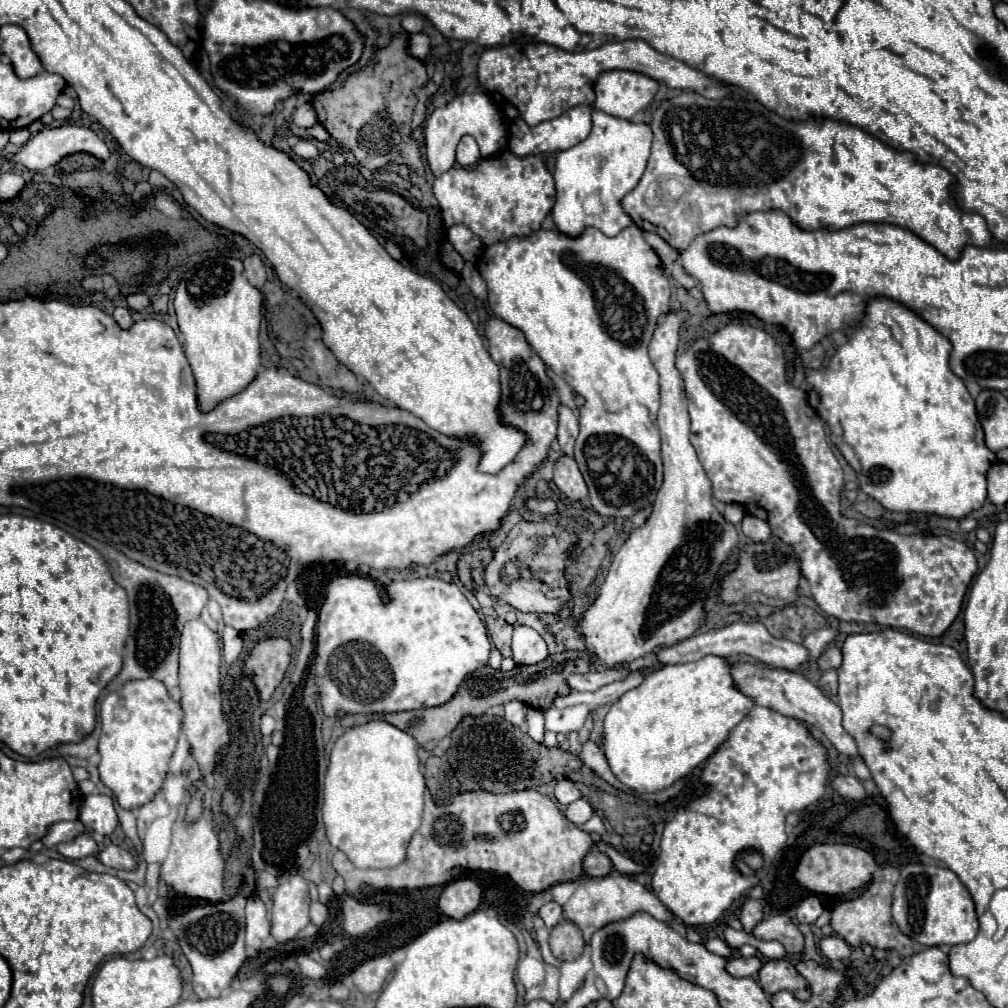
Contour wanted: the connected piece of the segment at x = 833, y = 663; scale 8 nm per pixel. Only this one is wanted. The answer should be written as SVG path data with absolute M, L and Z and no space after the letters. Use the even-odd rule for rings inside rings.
M829 647L821 657L819 657L819 667L823 669L823 671L829 671L829 669L835 669L835 667L839 667L841 665L841 649L839 647Z

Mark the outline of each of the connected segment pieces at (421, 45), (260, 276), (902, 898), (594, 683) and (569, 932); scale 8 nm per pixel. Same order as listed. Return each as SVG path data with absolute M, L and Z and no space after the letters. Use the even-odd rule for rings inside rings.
M417 33L409 37L409 45L407 45L407 53L419 61L425 61L425 57L429 55L429 37L425 33Z
M251 255L243 263L245 263L245 275L251 281L251 285L261 289L263 283L267 281L267 277L265 277L265 267L263 267L263 261L259 259L259 255Z
M909 863L901 869L899 883L893 891L893 919L899 929L913 941L933 945L959 945L975 939L979 931L975 905L959 877L941 865Z
M619 667L619 669L605 669L605 671L597 671L597 669L589 669L589 673L581 675L581 673L573 673L567 677L567 685L575 691L597 691L599 687L613 683L617 679L623 679L627 675L627 669Z
M563 921L551 929L549 945L555 959L559 961L575 961L585 949L583 935L579 933L577 925L571 921Z

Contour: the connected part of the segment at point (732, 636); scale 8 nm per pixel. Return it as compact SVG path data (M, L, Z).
M739 621L739 623L733 623L733 625L727 625L723 629L715 629L715 631L709 631L709 633L699 633L699 635L693 635L677 645L671 645L671 647L663 647L657 651L657 657L661 663L689 663L689 661L697 661L697 659L703 659L707 655L719 655L719 657L731 657L731 655L747 655L747 657L753 657L765 665L771 665L771 667L777 667L777 669L787 669L787 671L797 671L801 669L807 659L809 659L809 651L805 645L801 643L793 643L793 641L787 641L787 639L775 639L763 623L759 621Z

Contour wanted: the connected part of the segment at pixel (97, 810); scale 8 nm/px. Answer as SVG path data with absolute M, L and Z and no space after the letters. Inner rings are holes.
M87 795L79 813L79 821L93 833L111 835L119 823L113 799L107 795Z

